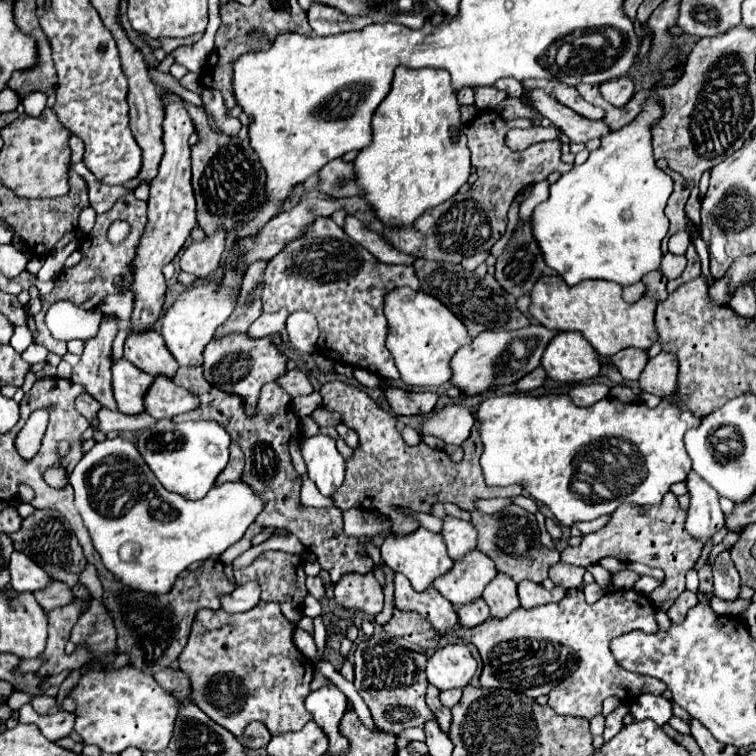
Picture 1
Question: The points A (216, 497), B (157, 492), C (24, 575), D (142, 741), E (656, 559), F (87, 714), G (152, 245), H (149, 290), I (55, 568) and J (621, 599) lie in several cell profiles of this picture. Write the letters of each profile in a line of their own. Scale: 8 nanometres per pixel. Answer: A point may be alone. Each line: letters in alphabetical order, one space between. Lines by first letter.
A B
C
D F
E
G H
I
J

